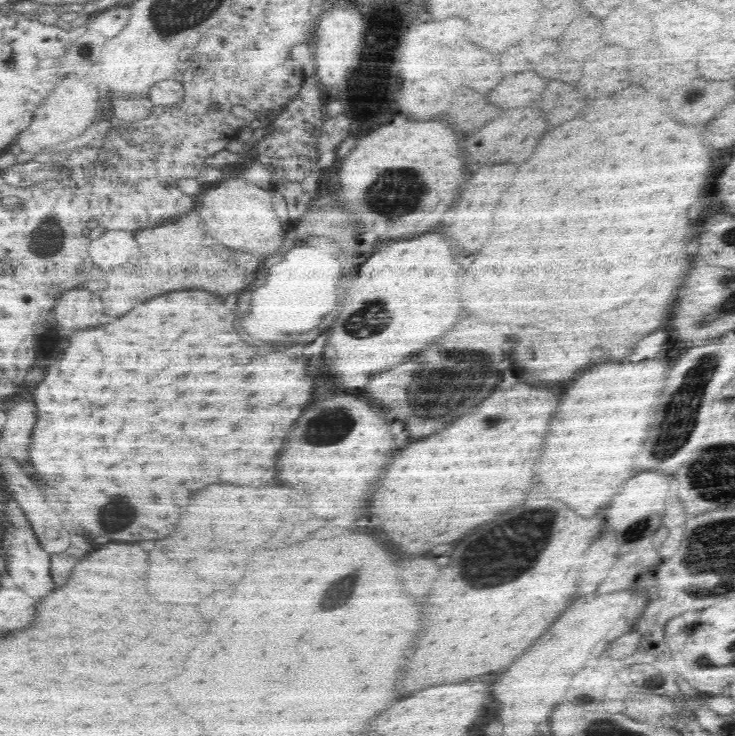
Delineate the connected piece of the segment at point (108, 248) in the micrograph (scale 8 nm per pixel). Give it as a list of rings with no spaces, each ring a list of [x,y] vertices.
[[[112,230],[108,234],[100,234],[100,238],[92,236],[92,246],[90,246],[90,257],[94,260],[100,270],[106,272],[114,266],[120,266],[120,264],[110,264],[110,262],[116,262],[116,256],[130,256],[134,254],[136,250],[139,252],[139,247],[135,241],[135,235],[133,232],[118,232],[118,230]]]

